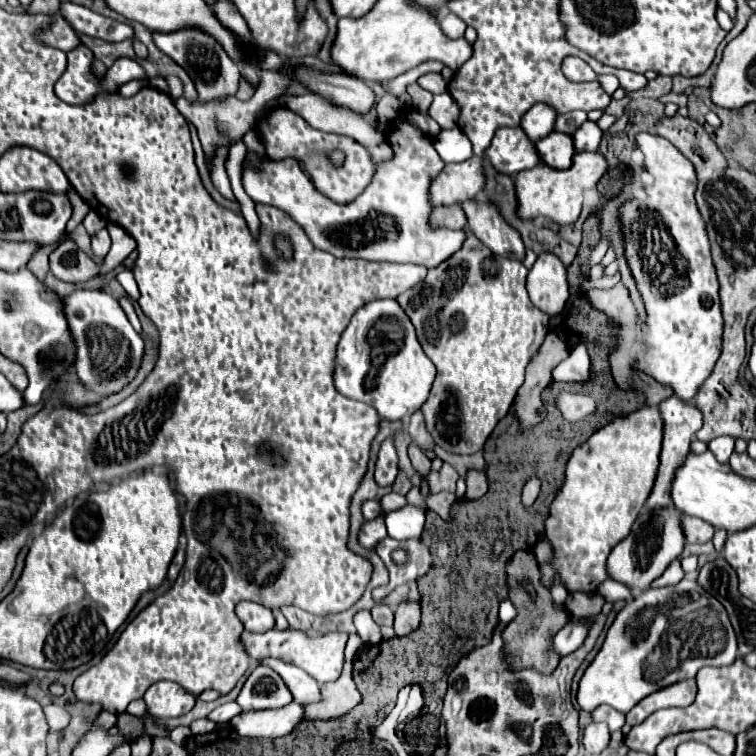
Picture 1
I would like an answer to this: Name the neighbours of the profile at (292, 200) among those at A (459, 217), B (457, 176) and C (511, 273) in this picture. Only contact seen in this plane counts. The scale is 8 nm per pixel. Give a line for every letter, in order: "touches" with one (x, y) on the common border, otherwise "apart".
A: touches (441, 226)
B: touches (430, 185)
C: touches (452, 253)

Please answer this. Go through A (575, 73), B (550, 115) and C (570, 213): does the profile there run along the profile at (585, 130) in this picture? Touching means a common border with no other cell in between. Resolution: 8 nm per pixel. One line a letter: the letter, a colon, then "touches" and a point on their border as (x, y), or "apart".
A: apart
B: apart
C: touches (587, 150)

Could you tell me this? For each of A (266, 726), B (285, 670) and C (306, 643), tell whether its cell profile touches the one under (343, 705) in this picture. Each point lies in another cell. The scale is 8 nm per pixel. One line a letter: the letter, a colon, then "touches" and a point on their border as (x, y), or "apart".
A: touches (304, 713)
B: touches (319, 700)
C: touches (337, 678)

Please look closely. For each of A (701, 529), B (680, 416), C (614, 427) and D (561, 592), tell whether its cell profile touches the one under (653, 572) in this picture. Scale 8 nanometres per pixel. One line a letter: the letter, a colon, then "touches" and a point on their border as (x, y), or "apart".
A: touches (683, 530)
B: touches (656, 508)
C: touches (620, 541)
D: apart

